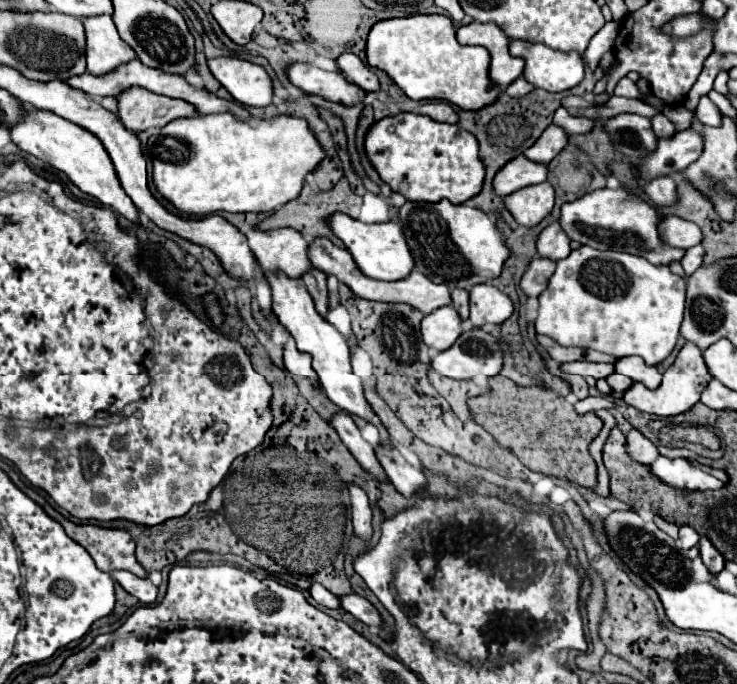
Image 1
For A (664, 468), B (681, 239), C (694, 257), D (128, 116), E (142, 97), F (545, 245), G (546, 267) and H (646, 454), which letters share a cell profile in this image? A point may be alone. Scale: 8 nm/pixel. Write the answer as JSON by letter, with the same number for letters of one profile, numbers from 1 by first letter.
{"A":1,"B":2,"C":3,"D":4,"E":4,"F":5,"G":6,"H":7}

